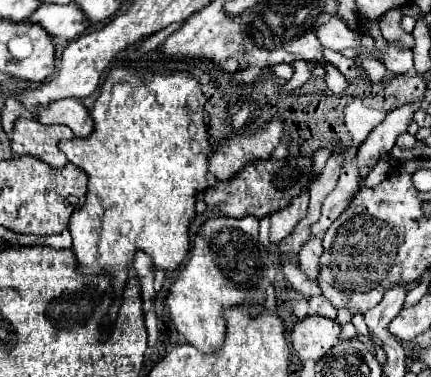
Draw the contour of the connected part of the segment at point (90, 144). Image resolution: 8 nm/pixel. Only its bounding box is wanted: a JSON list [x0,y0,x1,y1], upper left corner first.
[58,65,212,295]

